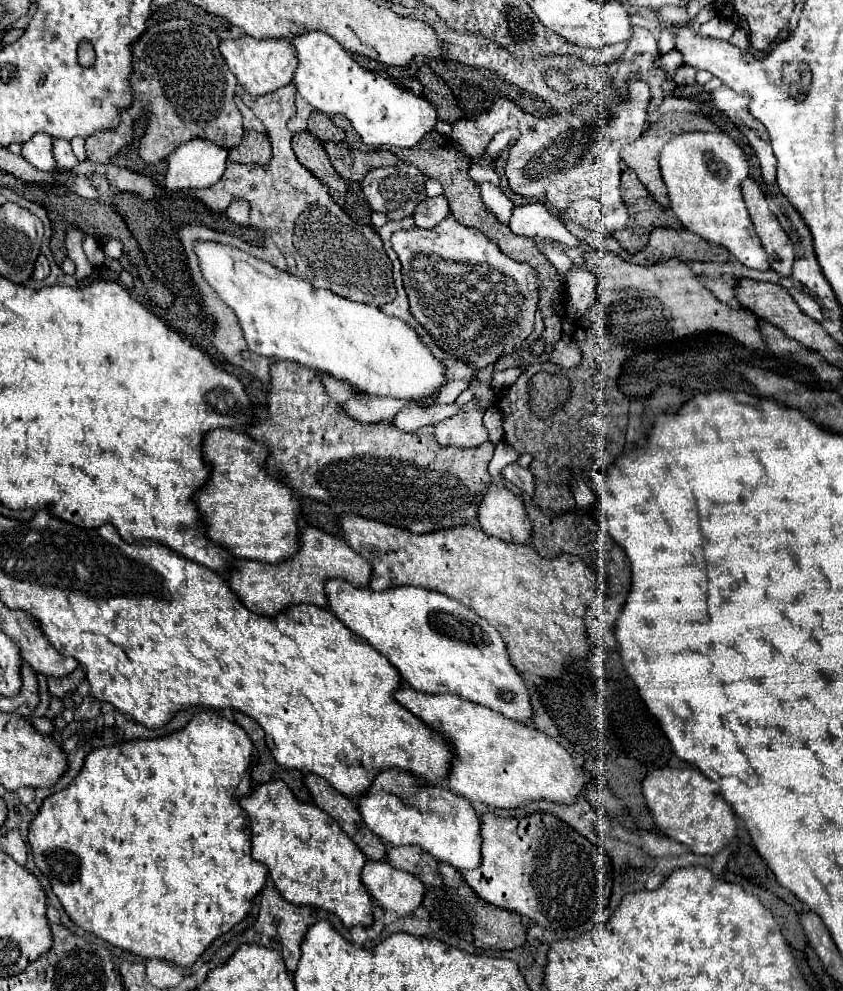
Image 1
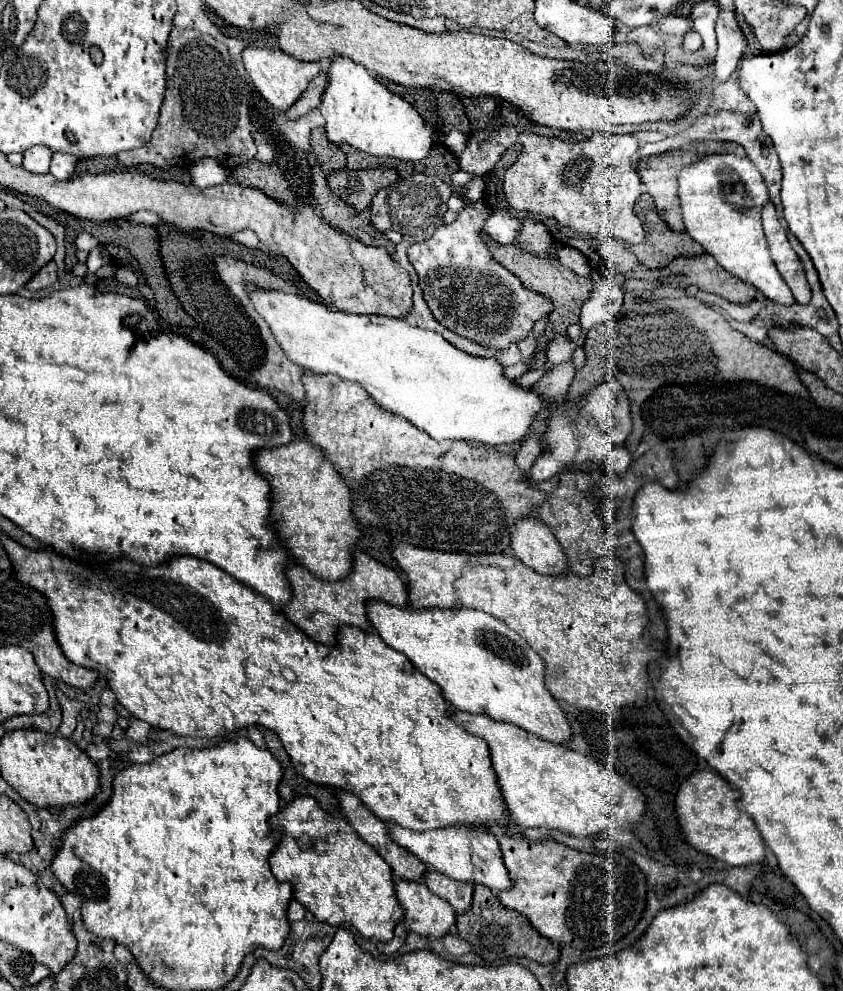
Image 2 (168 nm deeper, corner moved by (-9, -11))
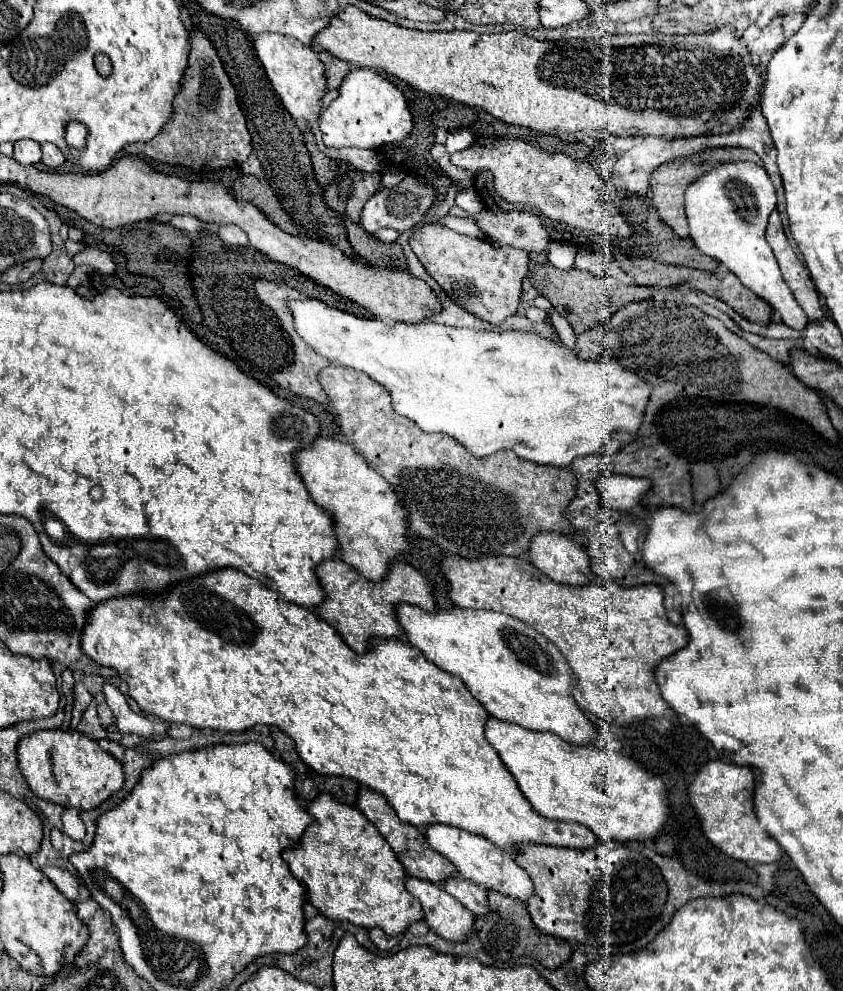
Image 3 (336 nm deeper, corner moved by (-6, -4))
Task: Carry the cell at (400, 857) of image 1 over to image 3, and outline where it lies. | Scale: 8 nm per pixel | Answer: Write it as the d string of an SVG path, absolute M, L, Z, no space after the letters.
M461 875L445 879L443 889L455 899L459 899L473 915L487 913L487 889L463 879Z

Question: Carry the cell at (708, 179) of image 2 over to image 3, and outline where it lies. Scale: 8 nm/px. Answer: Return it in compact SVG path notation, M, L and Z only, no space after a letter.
M751 161L723 163L697 177L685 193L685 213L695 245L715 261L731 269L739 281L755 295L765 299L789 327L801 331L807 325L807 315L787 287L779 265L765 241L769 213L775 209L773 183L761 165Z

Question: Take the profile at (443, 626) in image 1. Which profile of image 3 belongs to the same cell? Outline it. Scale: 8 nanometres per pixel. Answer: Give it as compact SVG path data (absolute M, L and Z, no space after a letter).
M399 603L395 605L395 615L405 639L417 647L427 661L451 675L459 675L489 715L531 731L551 731L575 745L587 745L595 739L597 731L593 723L571 697L571 669L559 649L533 627L499 611L459 607L423 611L415 605Z

